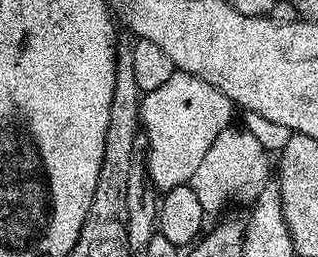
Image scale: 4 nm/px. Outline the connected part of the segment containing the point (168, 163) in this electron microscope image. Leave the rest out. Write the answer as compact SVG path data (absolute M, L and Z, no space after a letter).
M174 71L163 87L155 87L155 91L144 94L140 126L144 132L145 129L149 132L147 173L152 184L161 191L187 185L219 131L234 124L233 112L235 106L230 97L190 73Z

